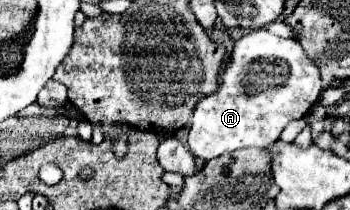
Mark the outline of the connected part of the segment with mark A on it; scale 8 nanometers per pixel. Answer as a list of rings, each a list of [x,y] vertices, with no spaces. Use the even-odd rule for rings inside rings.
[[[265,28],[253,30],[235,40],[217,92],[197,102],[191,118],[189,150],[203,160],[213,160],[223,152],[269,146],[291,120],[303,118],[311,110],[321,92],[319,68],[293,38],[273,36]]]

